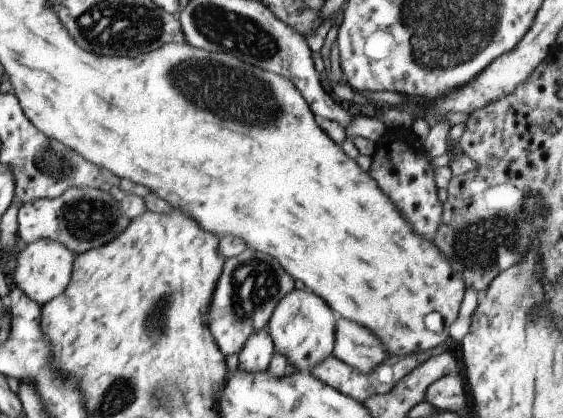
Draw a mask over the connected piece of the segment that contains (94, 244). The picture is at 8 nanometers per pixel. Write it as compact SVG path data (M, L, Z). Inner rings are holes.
M70 186L56 198L25 202L17 210L17 236L23 245L37 239L50 239L61 242L73 255L108 244L119 232L124 232L128 224L130 219L120 214L118 202L110 192L98 188Z

